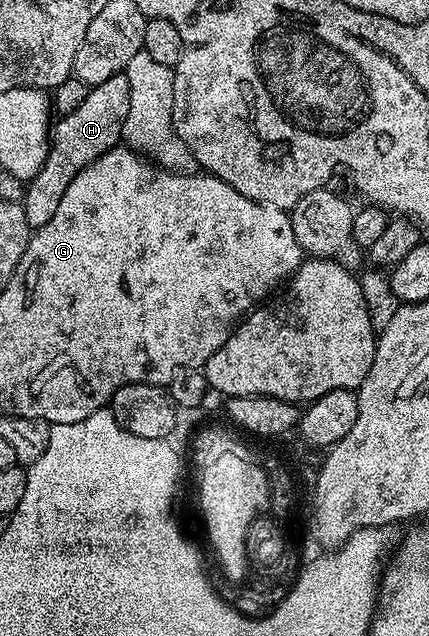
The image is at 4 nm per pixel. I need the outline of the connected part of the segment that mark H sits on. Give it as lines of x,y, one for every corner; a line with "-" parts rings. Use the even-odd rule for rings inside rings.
124,75
106,78
106,82
91,85
82,101
82,106
74,114
59,117
51,125
48,153
36,177
27,181
24,189
23,206
26,222
33,230
46,226
50,217
58,211
58,202
66,194
66,189
90,162
102,158
112,148
121,143
126,122
126,110
130,110
130,82

